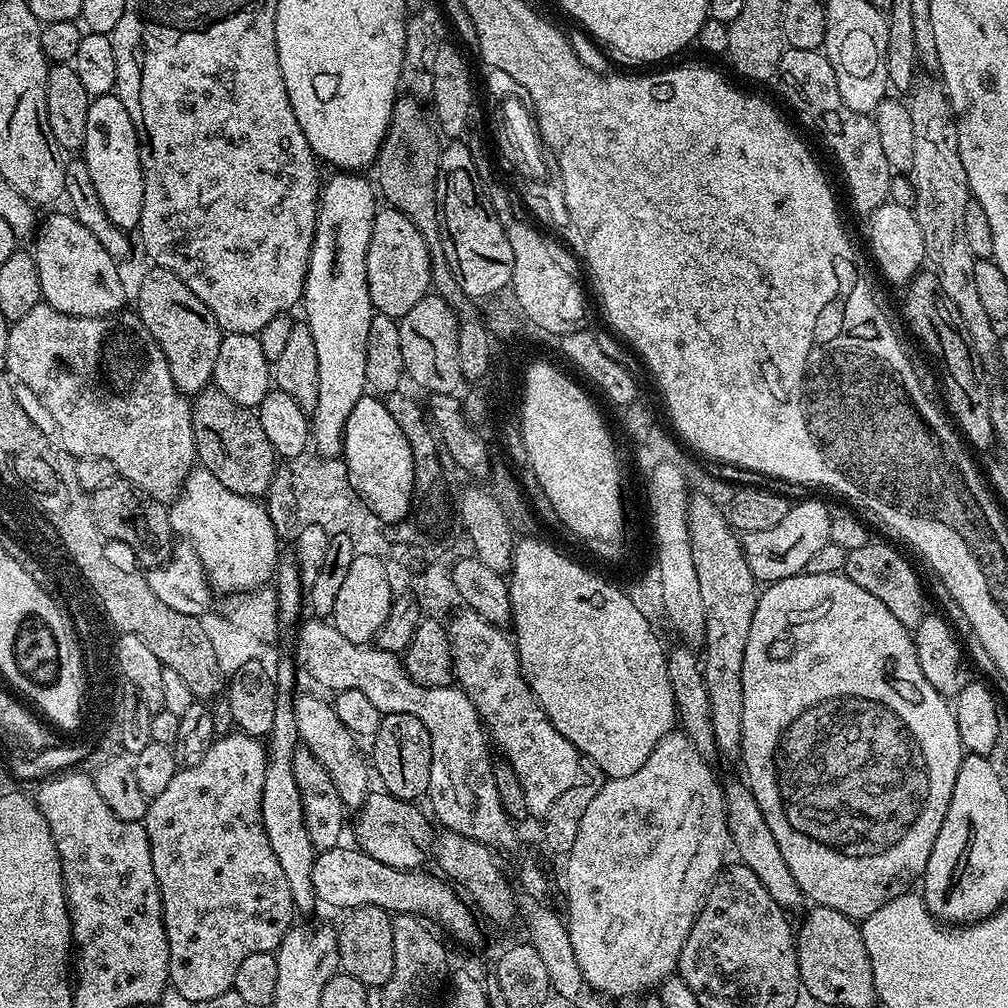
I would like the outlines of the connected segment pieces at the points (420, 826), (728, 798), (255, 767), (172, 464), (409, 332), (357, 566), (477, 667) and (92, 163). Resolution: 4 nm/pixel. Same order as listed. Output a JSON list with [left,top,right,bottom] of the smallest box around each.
[[355,791,434,870],[723,780,802,910],[142,730,294,1006],[6,302,197,502],[399,292,463,393],[330,554,394,644],[446,610,582,818],[82,94,144,229]]

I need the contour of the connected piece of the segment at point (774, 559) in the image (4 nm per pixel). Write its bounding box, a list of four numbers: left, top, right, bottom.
[743,500,833,586]

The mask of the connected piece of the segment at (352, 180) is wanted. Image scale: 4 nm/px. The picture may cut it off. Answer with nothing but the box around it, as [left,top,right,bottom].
[302,171,378,458]

